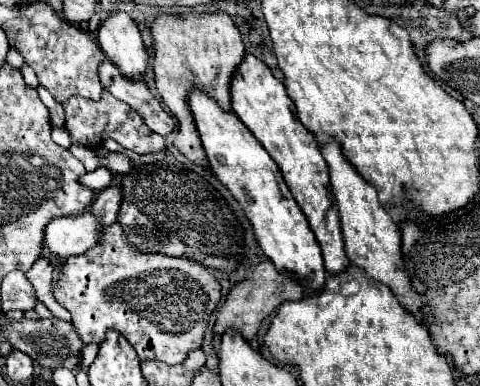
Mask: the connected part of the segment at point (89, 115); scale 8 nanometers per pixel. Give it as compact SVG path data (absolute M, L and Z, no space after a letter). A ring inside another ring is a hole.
M103 91L103 97L99 101L89 101L83 97L71 97L63 103L65 109L65 129L73 137L75 143L81 143L85 147L97 149L105 139L115 139L125 149L131 149L139 155L147 153L159 153L165 149L165 139L157 133L153 133L143 121L141 115L131 109L129 105L117 101L111 93Z

